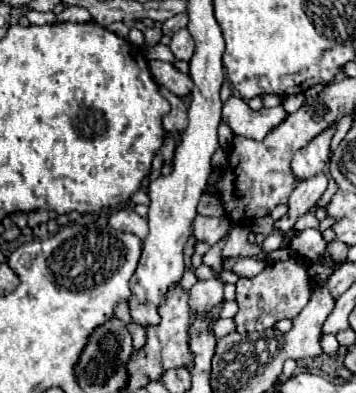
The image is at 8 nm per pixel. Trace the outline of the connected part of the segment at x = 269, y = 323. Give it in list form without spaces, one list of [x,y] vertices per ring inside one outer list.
[[[298,258],[268,264],[254,278],[240,278],[236,282],[236,302],[238,302],[238,314],[234,316],[236,330],[238,332],[268,330],[274,328],[278,320],[284,318],[294,320],[300,314],[300,310],[306,306],[310,298],[310,290],[312,290],[312,282],[308,270]]]

